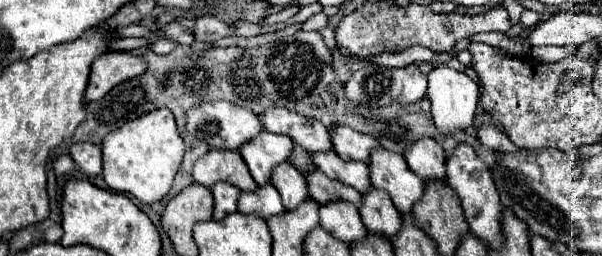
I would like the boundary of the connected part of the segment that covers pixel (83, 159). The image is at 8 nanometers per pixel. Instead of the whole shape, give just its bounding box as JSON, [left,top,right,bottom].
[70,143,102,177]

